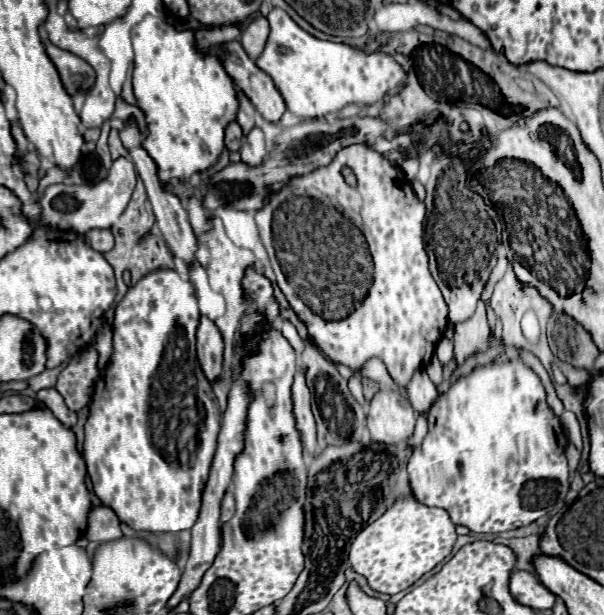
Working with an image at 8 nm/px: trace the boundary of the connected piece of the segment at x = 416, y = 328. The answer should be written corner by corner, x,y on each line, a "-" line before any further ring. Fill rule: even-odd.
350,145
342,153
338,153
328,167
320,167
310,175
294,179
288,187
282,189
282,193
274,195
262,211
256,213
258,231
272,261
278,287
286,295
300,321
308,327
308,335
316,341
318,349
322,349
334,363
342,363
350,369
360,369
368,359
378,357
384,361
388,375
400,387
406,387
412,375
428,365
448,323
444,297
428,269
428,255
424,251
422,237
424,215
426,207
416,199
402,169
398,165
392,165
366,145
-
342,167
350,167
354,171
354,175
358,177
358,187
350,187
344,181
-
303,193
306,197
352,217
352,221
356,221
356,225
364,229
364,237
368,237
374,264
372,289
362,305
344,321
328,323
322,317
316,317
316,313
312,313
296,297
294,289
286,283
286,277
280,271
280,263
272,245
272,215
280,207
280,201

